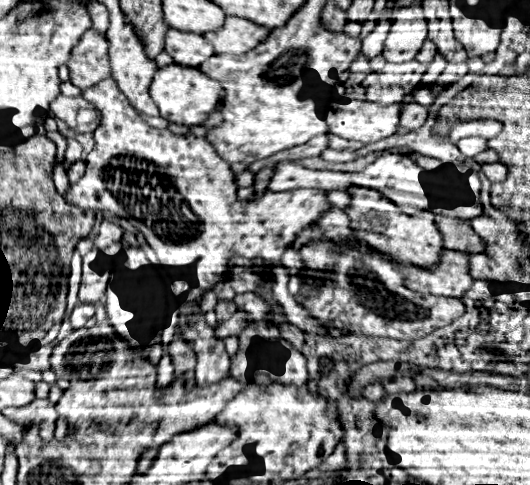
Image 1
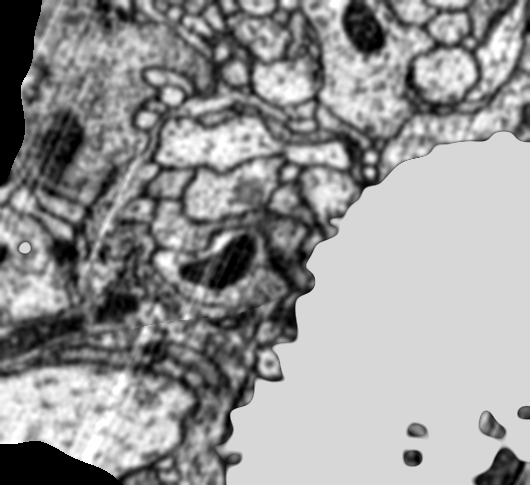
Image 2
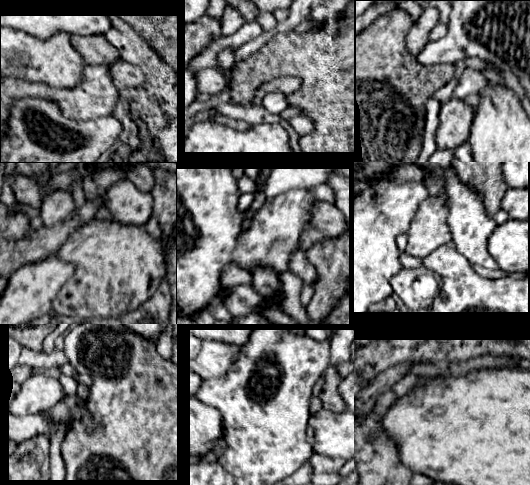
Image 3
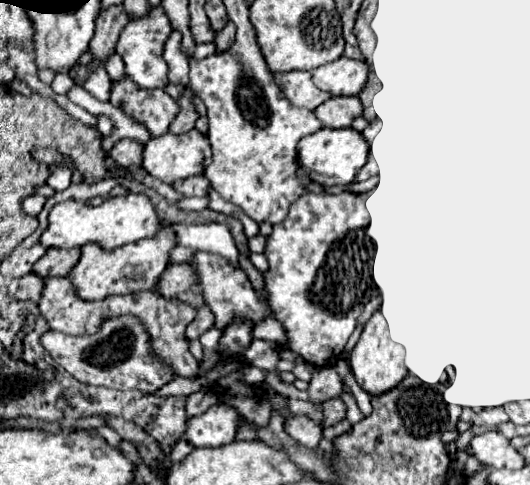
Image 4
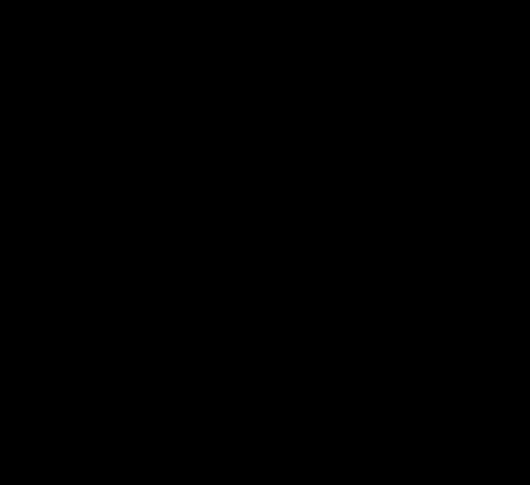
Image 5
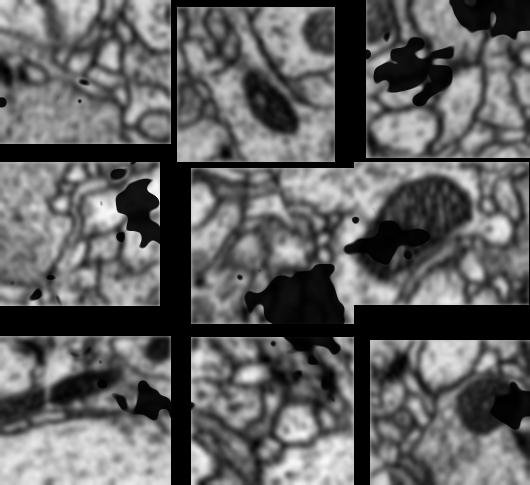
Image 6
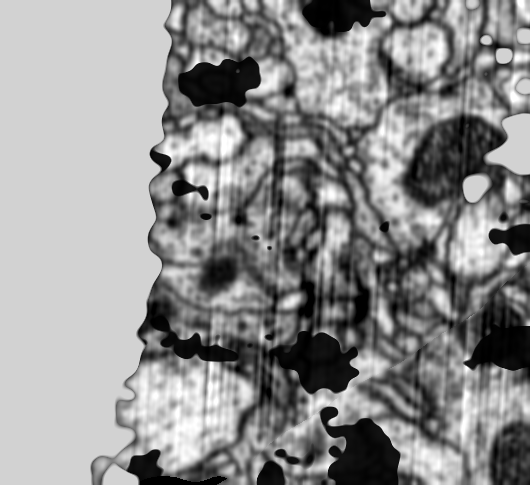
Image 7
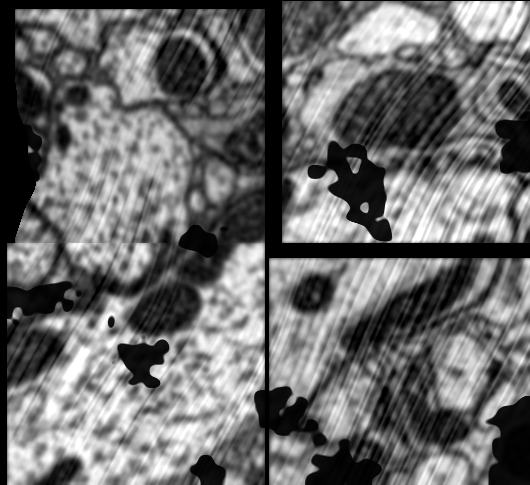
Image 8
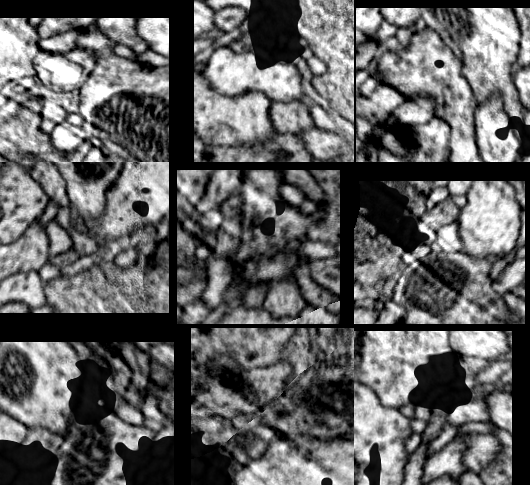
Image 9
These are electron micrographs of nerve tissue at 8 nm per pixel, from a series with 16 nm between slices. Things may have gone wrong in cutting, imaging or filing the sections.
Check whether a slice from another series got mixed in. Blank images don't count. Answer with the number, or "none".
8

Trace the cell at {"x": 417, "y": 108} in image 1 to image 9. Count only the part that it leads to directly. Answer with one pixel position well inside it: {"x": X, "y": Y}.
{"x": 230, "y": 19}

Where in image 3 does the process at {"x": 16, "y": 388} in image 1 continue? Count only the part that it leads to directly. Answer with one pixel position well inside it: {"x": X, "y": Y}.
{"x": 42, "y": 392}

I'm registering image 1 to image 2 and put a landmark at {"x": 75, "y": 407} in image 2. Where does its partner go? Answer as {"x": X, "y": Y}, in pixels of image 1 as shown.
{"x": 488, "y": 424}

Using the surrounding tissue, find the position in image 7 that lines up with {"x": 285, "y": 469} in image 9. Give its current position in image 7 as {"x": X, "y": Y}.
{"x": 204, "y": 379}

